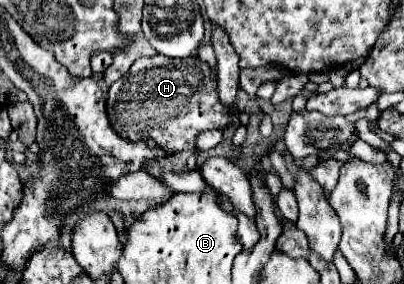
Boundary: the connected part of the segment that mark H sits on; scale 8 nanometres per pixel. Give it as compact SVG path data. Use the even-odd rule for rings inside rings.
M162 55L138 59L108 91L108 121L120 137L160 147L166 155L194 151L196 137L202 131L224 129L232 123L234 113L238 113L236 105L226 107L220 103L216 87L214 71L196 55L188 59L168 59Z

